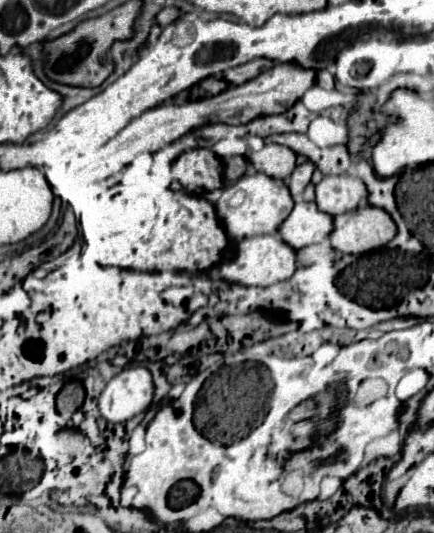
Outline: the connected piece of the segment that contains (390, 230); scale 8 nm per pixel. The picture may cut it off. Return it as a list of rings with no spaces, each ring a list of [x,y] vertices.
[[[358,205],[354,211],[332,219],[330,243],[340,253],[360,255],[386,245],[396,235],[396,225],[384,209]]]

